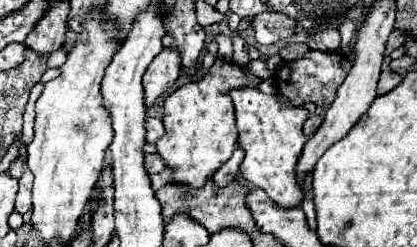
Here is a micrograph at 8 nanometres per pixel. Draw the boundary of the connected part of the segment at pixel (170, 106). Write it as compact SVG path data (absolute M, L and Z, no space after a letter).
M215 42L207 46L207 52L215 54L217 60L211 70L197 82L189 82L177 88L163 100L163 124L165 136L157 140L157 152L163 162L175 170L173 182L203 186L213 172L231 158L237 142L237 128L233 116L233 100L229 96L231 90L247 86L247 74L235 62L227 62L217 54Z

